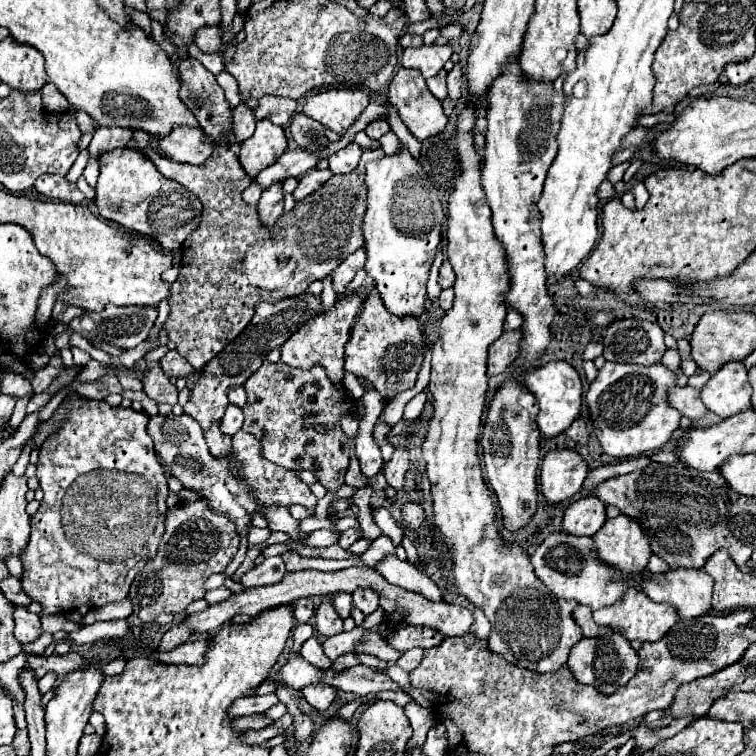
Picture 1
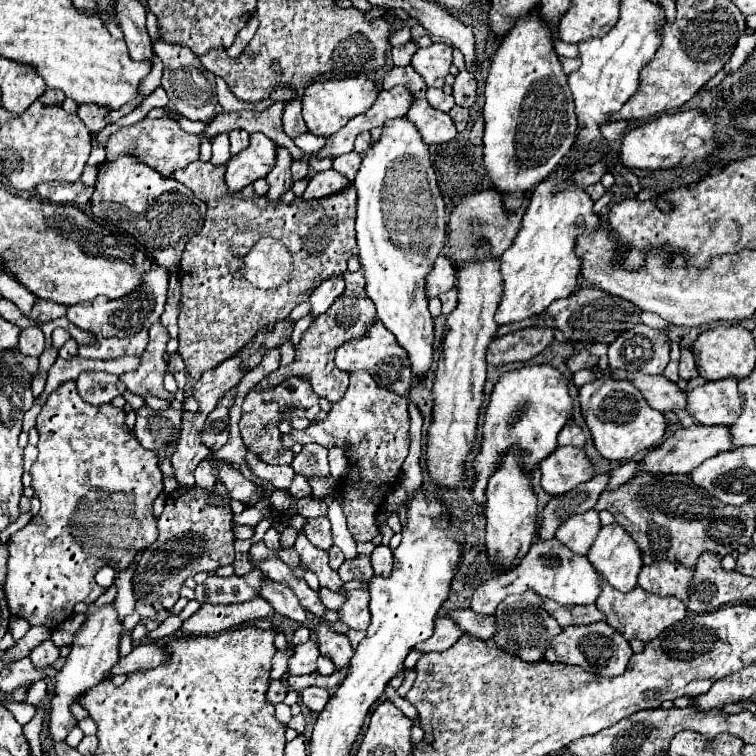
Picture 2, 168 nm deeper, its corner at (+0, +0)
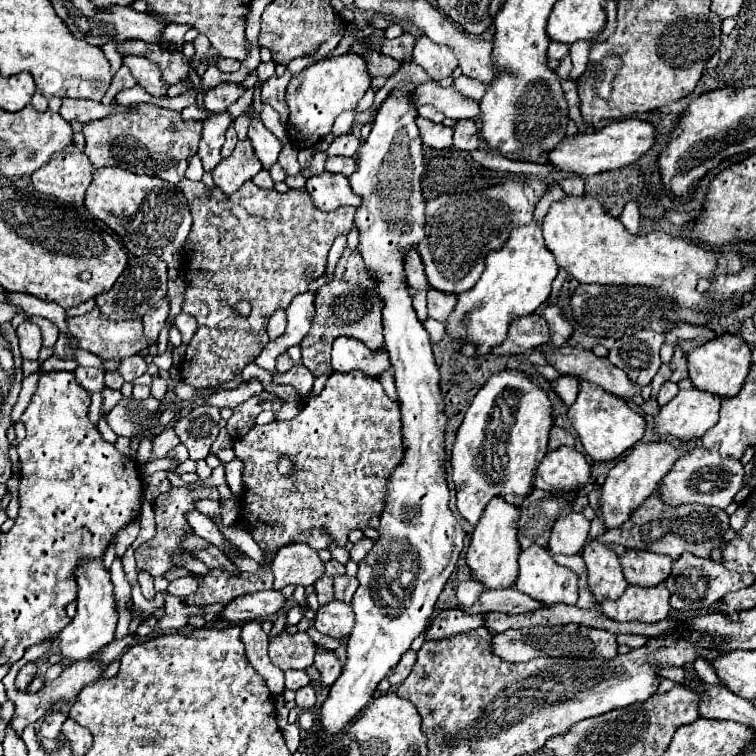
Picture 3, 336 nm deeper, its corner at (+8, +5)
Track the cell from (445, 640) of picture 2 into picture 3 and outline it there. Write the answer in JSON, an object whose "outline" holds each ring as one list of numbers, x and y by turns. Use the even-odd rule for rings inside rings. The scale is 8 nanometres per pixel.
{"outline":[[454,608,454,610,444,610,440,612,432,626,426,630,426,638,450,638,452,634,460,634,460,632,468,632,474,628,484,626,484,614,464,614,462,610]]}

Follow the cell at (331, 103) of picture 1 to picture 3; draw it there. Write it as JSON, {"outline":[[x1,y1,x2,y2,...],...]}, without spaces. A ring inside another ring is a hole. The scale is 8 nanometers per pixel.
{"outline":[[358,54,324,58,314,64,308,64,302,72,294,74,286,88,286,104,290,110,286,130,292,146,302,150,320,142,332,130,332,124,338,114,354,110,358,106,358,100,366,94,370,82,372,76,366,68,364,58]]}

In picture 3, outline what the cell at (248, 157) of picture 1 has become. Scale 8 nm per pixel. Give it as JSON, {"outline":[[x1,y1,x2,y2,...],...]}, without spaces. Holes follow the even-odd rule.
{"outline":[[242,140,236,144,234,152,212,170,212,176,214,176,214,184,226,196,230,196,246,180,252,180,260,170,262,166,260,166,260,160,254,156,252,144,248,140]]}

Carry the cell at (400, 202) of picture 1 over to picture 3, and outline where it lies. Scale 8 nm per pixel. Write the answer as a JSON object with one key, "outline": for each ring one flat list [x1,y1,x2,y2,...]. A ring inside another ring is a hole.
{"outline":[[414,82,398,84,390,90,388,98,378,108,376,120,372,124,372,132,358,154,356,172,348,178,352,190,362,198,362,206,356,210,356,226,360,230,360,254,368,270,372,270,378,278,378,294,384,298,384,338,386,352,394,368,396,392,402,410,402,446,404,456,400,464,392,470,388,482,388,494,384,498,384,510,380,514,378,540,374,540,372,550,358,564,358,590,352,600,352,610,356,616,356,626,348,638,348,662,342,668,340,678,330,688,326,702,320,708,320,724,326,734,340,734,344,726,372,700,378,682,390,676,400,660,400,656,410,648,412,640,420,636,434,612,436,600,450,578,456,560,464,548,464,532,448,508,450,494,446,484,446,452,444,452,444,398,440,392,440,372,434,362,430,336,426,328,418,322,416,312,412,308,412,298,408,286,404,282,404,254,410,248,416,248,416,242,424,238,424,198,420,188,420,176,424,170,422,142,416,126,418,110,414,106,416,94]]}

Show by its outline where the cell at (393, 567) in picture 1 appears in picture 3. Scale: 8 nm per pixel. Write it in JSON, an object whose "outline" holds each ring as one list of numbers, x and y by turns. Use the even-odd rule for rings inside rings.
{"outline":[[362,538,358,544,354,544,354,548,350,550,350,558,354,560,354,562,360,562,366,554,368,554,368,550,372,548,372,540,368,540,368,538]]}

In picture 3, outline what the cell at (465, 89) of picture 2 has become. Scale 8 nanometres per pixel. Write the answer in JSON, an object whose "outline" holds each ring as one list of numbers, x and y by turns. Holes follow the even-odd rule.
{"outline":[[460,76,454,80,454,86,468,98,474,98,474,100,482,100,482,96,486,94,486,84,480,82,480,80,474,80,474,78,468,78,468,76]]}

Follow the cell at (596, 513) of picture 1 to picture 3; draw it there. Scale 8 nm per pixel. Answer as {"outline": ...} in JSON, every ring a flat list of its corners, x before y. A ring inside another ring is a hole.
{"outline":[[570,512,562,516,552,528,550,552,564,554,564,556,576,554,586,542,588,528,590,528,590,522,578,512]]}

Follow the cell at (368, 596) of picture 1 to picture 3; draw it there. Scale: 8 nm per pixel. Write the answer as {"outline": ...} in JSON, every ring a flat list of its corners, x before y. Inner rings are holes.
{"outline":[[332,600,330,604,322,606,316,612,314,628,326,636,332,638,342,638,352,632,354,618,352,618,352,606,346,602,336,602]]}

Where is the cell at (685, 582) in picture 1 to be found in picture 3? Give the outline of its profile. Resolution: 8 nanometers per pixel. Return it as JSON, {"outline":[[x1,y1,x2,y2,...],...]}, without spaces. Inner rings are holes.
{"outline":[[626,550,620,556,620,564,628,584,658,586,668,578,672,568,672,558,644,550]]}

